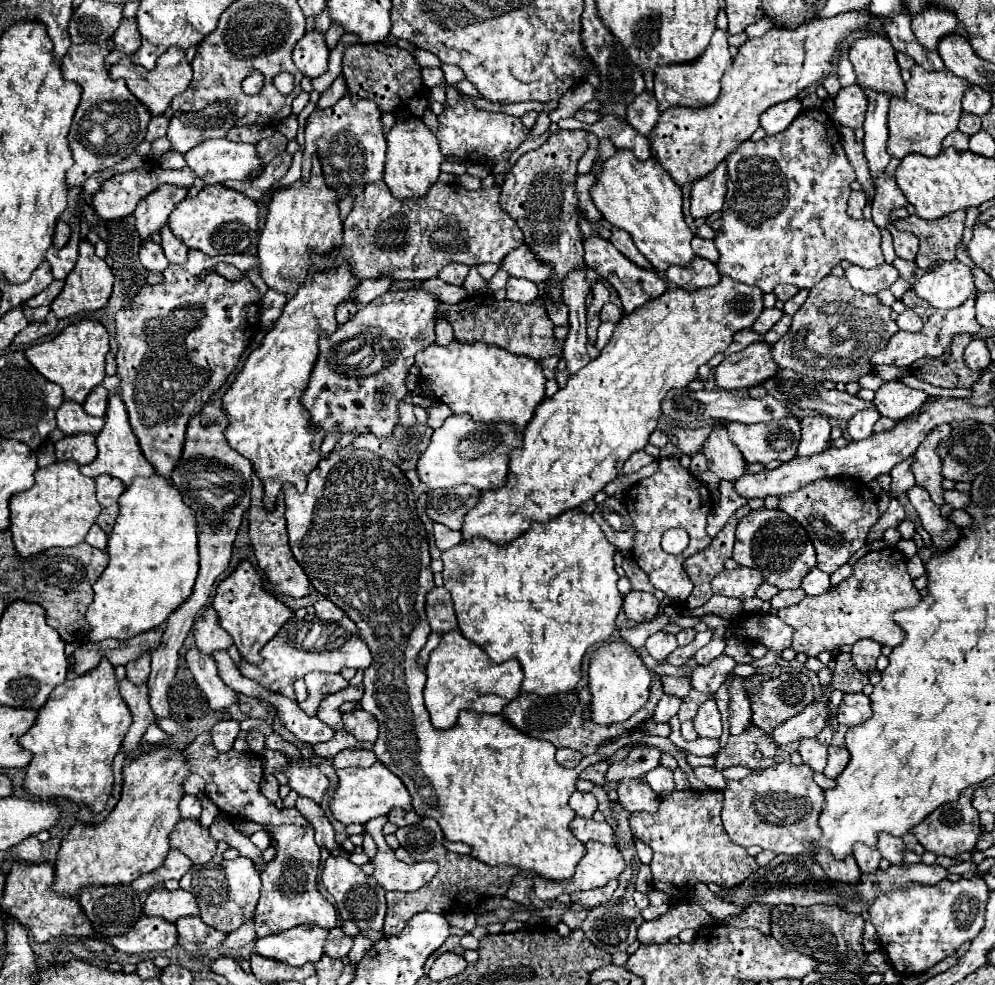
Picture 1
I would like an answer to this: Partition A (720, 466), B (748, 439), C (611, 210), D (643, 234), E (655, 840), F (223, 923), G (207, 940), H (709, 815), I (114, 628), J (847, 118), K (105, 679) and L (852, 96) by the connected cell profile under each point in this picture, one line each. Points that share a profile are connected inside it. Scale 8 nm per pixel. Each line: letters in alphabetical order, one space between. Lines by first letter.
A
B
C D
E H
F
G
I
J L
K

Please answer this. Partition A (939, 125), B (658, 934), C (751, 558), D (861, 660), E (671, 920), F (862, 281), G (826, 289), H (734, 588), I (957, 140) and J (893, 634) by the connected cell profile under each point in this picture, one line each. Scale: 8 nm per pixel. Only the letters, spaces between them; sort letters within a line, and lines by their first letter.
A
B E
C
D
F
G
H
I
J

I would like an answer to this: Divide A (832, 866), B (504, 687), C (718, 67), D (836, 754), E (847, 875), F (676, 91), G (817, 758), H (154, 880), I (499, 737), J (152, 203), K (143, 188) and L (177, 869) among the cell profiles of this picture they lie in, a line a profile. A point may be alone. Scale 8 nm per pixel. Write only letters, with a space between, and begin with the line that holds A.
A E
B
C F
D
G
H L
I
J
K

